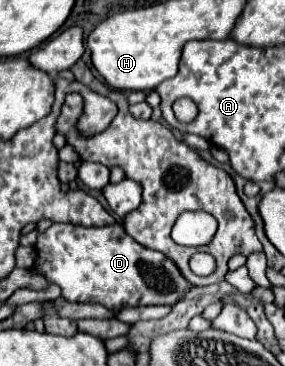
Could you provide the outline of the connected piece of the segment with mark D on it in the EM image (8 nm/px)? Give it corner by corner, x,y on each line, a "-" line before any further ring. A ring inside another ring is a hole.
53,224
39,234
35,272
45,274
61,286
61,296
69,302
99,302
107,308
175,304
187,290
175,262
165,254
135,242
121,224
85,228
77,224

